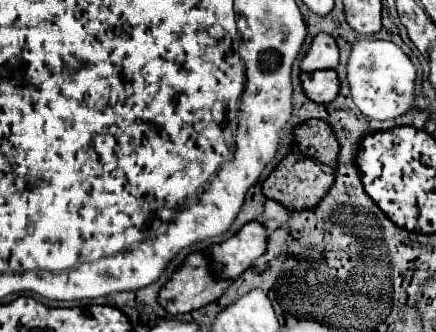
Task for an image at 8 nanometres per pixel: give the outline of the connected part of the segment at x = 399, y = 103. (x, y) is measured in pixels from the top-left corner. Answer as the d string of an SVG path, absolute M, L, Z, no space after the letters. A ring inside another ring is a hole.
M359 39L351 45L351 55L347 61L347 81L351 89L351 99L359 111L371 119L385 121L405 115L413 107L413 87L415 87L415 65L411 59L391 41Z

